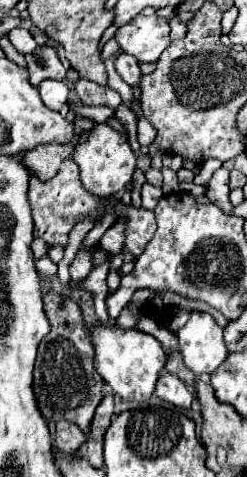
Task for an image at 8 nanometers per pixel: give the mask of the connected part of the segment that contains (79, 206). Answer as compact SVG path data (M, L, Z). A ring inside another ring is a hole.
M66 159L62 161L58 173L50 181L40 181L34 175L30 177L30 205L32 205L32 217L34 217L34 235L44 239L48 245L66 247L68 233L78 221L86 219L88 215L106 213L106 209L112 207L110 199L92 197L90 193L86 193L86 189L82 189L78 175L80 175L78 165L72 159Z

